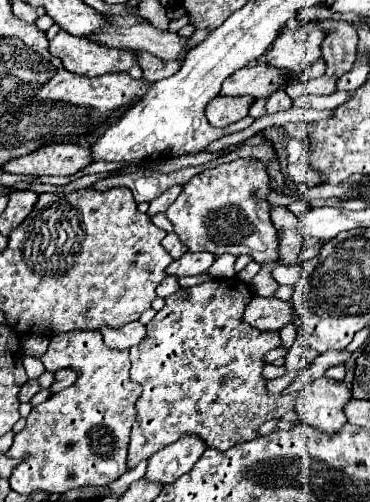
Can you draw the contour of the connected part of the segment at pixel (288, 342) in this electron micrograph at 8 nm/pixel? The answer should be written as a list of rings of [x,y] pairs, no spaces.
[[[286,324],[282,330],[280,330],[280,338],[282,338],[282,346],[290,348],[296,340],[296,326],[294,324]]]

